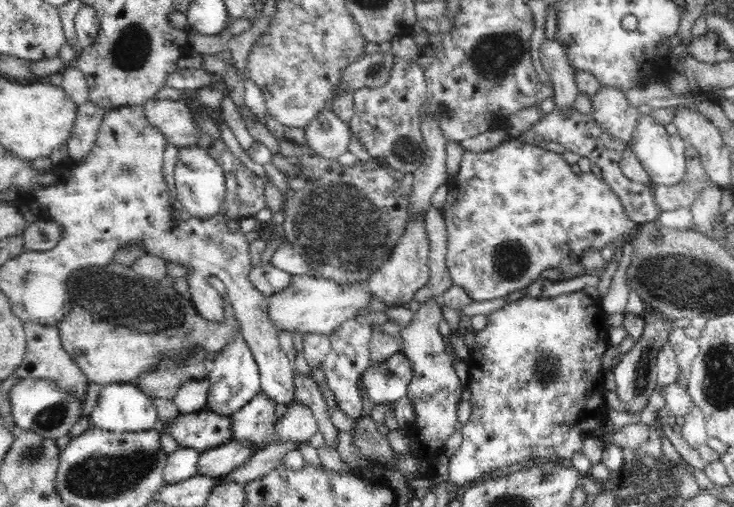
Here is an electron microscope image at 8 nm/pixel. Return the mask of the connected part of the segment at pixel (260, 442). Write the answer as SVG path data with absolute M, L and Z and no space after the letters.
M261 390L232 416L232 439L250 443L258 450L267 447L276 436L274 412L274 401Z

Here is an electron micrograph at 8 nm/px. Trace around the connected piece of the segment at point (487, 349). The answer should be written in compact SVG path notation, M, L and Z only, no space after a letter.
M583 290L570 291L567 294L560 294L554 297L529 297L525 296L517 301L511 301L502 308L492 312L487 316L487 324L484 329L479 330L475 334L475 343L469 350L469 357L465 363L469 366L470 376L466 388L470 389L470 404L472 404L472 416L470 420L459 425L462 433L461 447L456 450L455 454L448 458L445 462L448 477L450 480L463 489L465 482L473 479L481 479L483 477L494 475L494 471L502 466L512 466L516 462L523 464L532 463L534 461L551 459L569 463L569 460L582 452L584 446L584 438L594 437L594 428L605 425L606 409L604 400L604 374L607 370L602 367L602 356L610 347L608 342L608 326L606 326L606 316L601 305L601 298L586 295Z

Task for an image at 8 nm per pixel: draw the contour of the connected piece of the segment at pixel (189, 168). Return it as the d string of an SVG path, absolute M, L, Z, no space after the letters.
M196 145L179 150L175 167L177 200L182 203L190 216L204 220L204 218L210 218L210 216L220 213L227 190L225 180L222 166L215 162L206 150L202 150Z

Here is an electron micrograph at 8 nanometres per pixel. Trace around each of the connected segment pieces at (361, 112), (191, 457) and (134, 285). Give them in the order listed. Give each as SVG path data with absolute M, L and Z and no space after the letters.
M401 58L394 60L390 78L384 86L355 90L355 111L349 127L372 159L384 158L389 167L404 173L414 173L423 165L427 158L427 143L421 134L422 122L418 110L426 100L426 94L424 70L417 62Z
M179 447L166 460L163 472L165 484L176 484L198 474L200 451L194 448Z
M112 261L105 266L92 266L90 268L82 268L76 270L74 274L67 281L68 298L70 299L71 309L58 321L59 337L62 346L66 352L76 361L80 370L86 375L89 381L98 383L102 386L112 383L132 383L145 375L150 369L157 367L157 362L164 357L176 359L178 363L185 363L185 360L191 355L194 349L204 349L206 352L214 352L216 356L227 344L233 339L234 333L241 333L241 324L236 320L235 314L226 314L224 322L212 322L206 320L198 312L194 311L194 307L185 299L180 293L176 292L173 287L166 287L160 284L160 281L152 280L150 278L137 278L132 274L129 268L121 266L118 262Z

